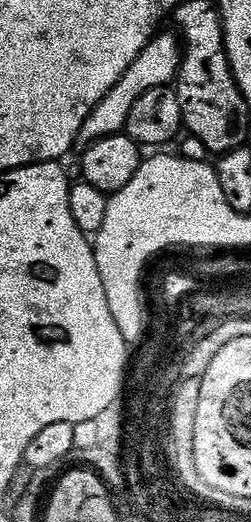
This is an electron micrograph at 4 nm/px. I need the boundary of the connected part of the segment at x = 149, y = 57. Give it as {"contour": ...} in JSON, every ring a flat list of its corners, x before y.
{"contour":[[157,31,155,36,148,39,148,45,138,54,138,58,134,58,134,62,130,62,130,66,126,66,122,78,118,78,118,82,114,82,114,86,110,86,110,90,106,90,106,94,98,102,98,106,94,106,94,110,90,110,90,114,86,114,76,135,76,139,81,145,93,144,95,140,121,131,127,122,130,108,146,90,171,85,177,79,182,55,182,40,175,31,173,31,174,33,164,31]]}

